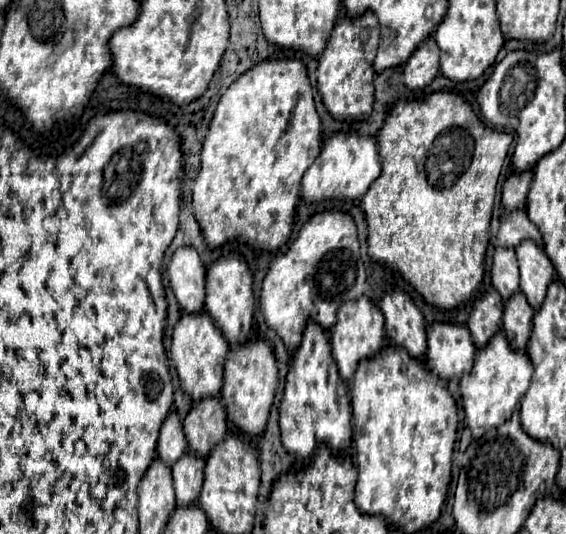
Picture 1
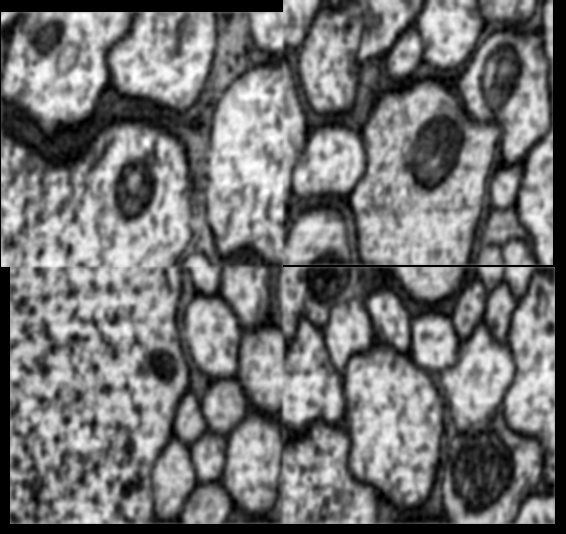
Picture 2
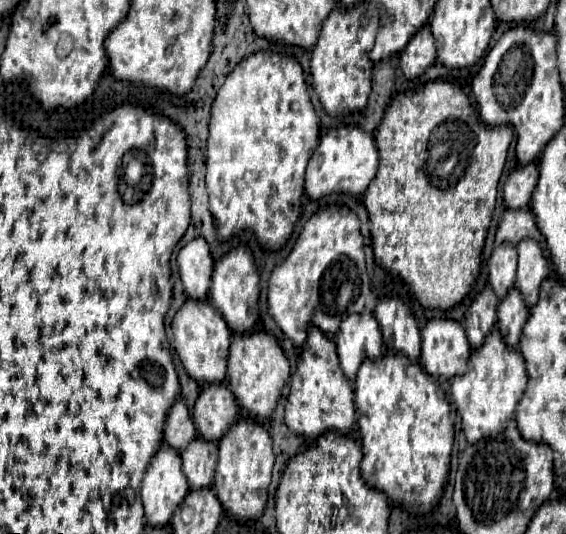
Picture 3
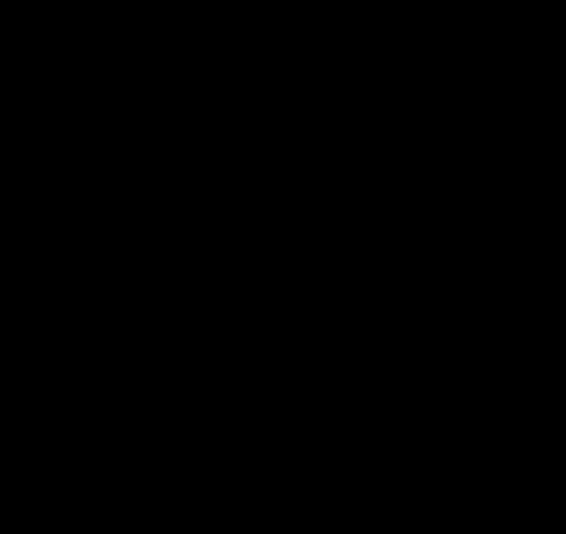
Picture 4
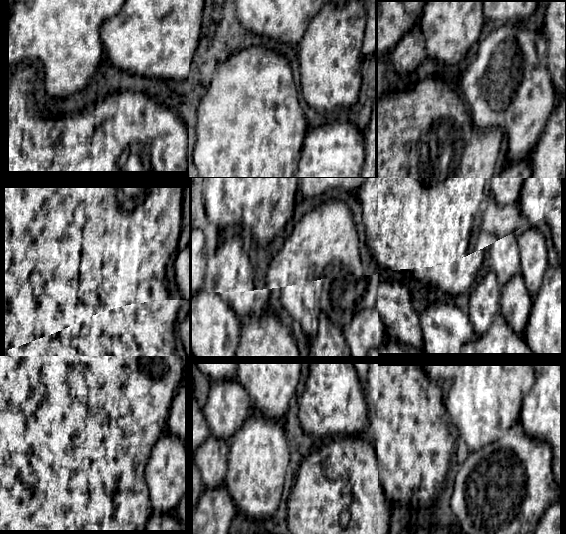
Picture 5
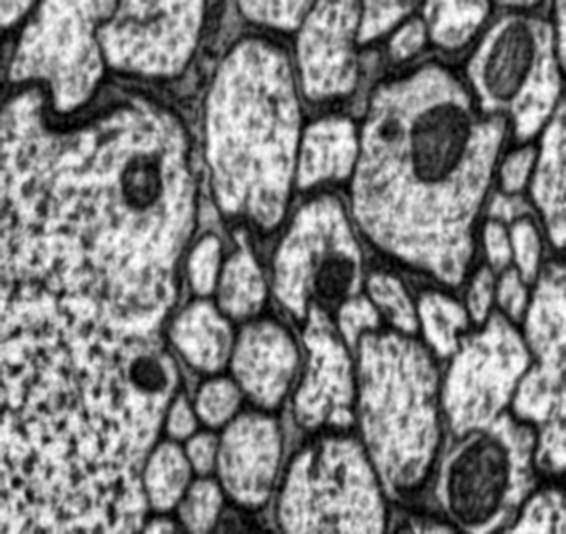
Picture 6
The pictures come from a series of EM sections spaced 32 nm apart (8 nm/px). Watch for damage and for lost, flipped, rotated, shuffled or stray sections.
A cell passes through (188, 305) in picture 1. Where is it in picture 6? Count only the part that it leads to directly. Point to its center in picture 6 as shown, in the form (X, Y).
(204, 260)

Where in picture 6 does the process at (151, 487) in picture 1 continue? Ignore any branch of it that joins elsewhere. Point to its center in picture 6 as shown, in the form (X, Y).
(168, 474)

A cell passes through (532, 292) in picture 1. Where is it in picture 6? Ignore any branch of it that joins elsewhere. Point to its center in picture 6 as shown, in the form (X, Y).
(526, 241)

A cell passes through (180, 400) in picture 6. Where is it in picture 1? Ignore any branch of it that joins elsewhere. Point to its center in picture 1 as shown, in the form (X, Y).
(172, 443)

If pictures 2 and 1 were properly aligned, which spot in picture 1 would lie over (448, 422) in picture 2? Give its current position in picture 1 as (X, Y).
(462, 429)

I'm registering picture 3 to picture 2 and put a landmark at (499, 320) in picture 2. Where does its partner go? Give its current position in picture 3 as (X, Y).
(510, 331)

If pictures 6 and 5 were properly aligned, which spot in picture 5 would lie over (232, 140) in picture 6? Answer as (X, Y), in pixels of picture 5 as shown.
(225, 145)

